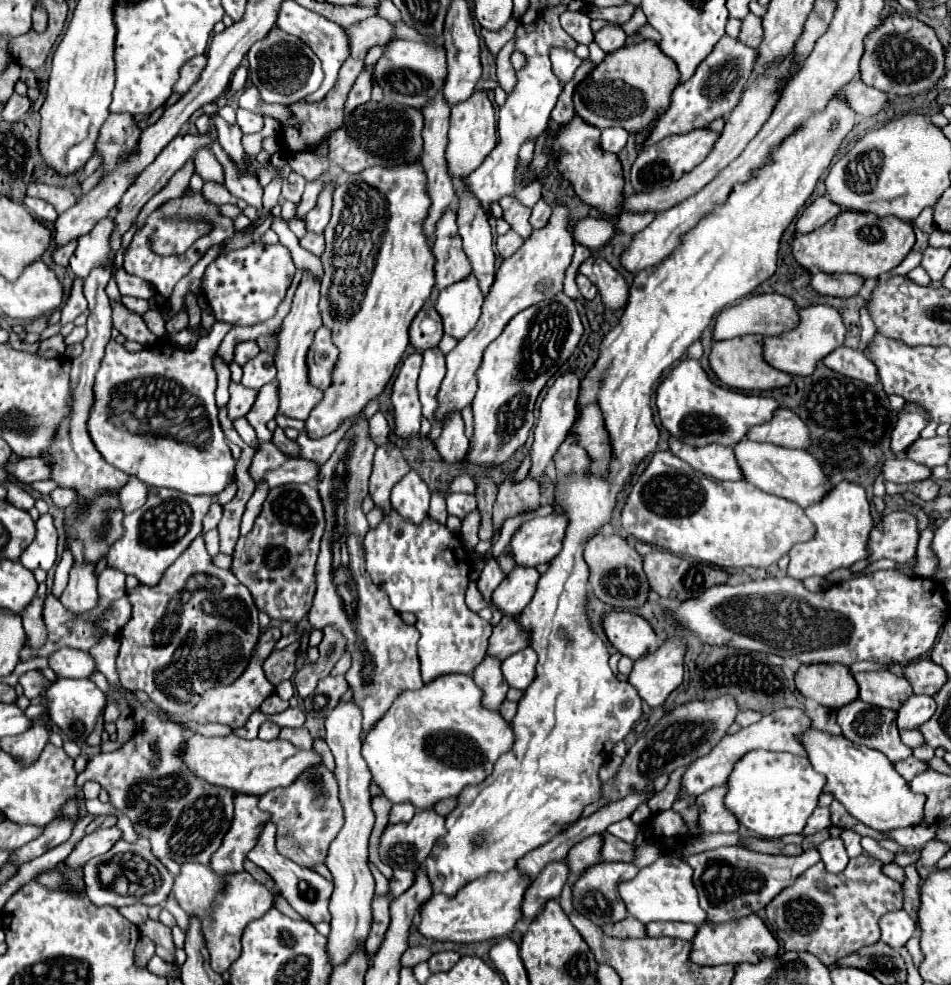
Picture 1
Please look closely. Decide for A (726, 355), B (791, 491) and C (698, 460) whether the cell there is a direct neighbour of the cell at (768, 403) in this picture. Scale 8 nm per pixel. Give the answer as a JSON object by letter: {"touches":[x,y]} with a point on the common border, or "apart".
{"A":{"touches":[742,390]},"B":{"touches":[738,442]},"C":{"touches":[700,446]}}

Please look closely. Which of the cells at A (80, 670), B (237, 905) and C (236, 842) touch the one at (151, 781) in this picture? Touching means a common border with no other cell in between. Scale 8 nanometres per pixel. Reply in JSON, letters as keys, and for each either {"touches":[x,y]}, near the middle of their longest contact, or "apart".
{"A":"apart","B":{"touches":[196,862]},"C":{"touches":[227,830]}}

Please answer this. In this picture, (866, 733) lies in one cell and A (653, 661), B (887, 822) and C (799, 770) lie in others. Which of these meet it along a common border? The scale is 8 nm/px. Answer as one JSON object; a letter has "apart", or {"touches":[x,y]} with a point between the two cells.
{"A":"apart","B":{"touches":[868,747]},"C":"apart"}

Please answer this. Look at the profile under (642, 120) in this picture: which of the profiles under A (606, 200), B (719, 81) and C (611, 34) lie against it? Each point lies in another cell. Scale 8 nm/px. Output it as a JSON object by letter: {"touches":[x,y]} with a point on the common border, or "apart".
{"A":{"touches":[587,122]},"B":{"touches":[667,109]},"C":{"touches":[614,50]}}

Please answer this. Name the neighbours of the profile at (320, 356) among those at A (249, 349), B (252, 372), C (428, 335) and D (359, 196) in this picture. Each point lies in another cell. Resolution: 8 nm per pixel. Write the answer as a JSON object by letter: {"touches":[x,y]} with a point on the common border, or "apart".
{"A":"apart","B":"apart","C":"apart","D":{"touches":[338,354]}}

